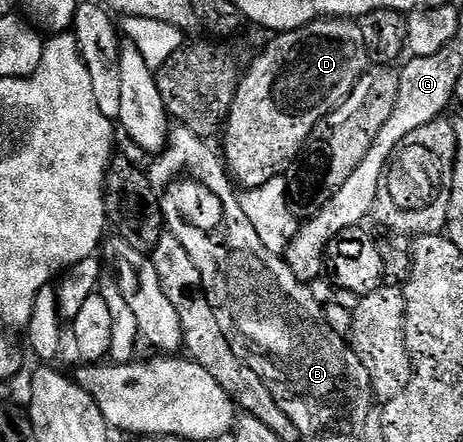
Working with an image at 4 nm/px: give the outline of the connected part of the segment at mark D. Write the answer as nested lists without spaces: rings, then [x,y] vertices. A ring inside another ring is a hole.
[[[316,18],[305,26],[278,33],[268,54],[247,70],[236,110],[231,110],[223,126],[223,162],[232,181],[246,191],[268,187],[269,181],[296,159],[315,126],[348,97],[370,66],[361,23],[352,18]]]

